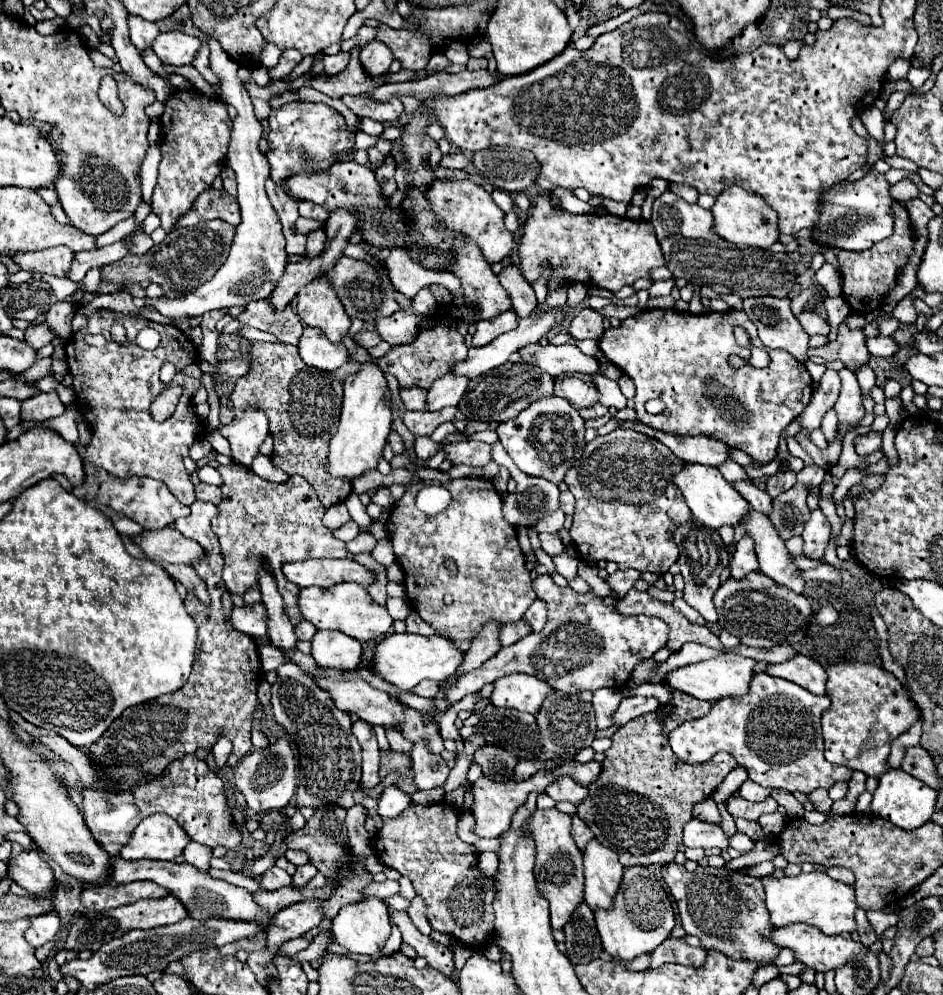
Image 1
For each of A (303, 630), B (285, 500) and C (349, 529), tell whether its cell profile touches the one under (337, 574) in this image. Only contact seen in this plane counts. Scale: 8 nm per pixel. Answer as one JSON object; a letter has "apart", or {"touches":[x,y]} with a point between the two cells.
{"A":"apart","B":{"touches":[302,560]},"C":"apart"}

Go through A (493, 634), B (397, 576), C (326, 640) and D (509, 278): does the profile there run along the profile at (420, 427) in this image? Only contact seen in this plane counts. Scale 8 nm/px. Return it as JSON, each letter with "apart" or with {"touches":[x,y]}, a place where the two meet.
{"A":"apart","B":"apart","C":"apart","D":"apart"}

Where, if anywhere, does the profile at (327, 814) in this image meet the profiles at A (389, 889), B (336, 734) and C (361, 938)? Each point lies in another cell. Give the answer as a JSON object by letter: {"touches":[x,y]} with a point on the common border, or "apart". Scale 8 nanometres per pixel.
{"A":{"touches":[366,889]},"B":{"touches":[331,804]},"C":{"touches":[349,904]}}

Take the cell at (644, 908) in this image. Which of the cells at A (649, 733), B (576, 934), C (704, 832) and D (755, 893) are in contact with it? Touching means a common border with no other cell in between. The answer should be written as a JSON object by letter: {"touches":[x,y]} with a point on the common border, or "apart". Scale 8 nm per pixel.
{"A":{"touches":[643,864]},"B":{"touches":[597,931]},"C":"apart","D":{"touches":[660,873]}}

